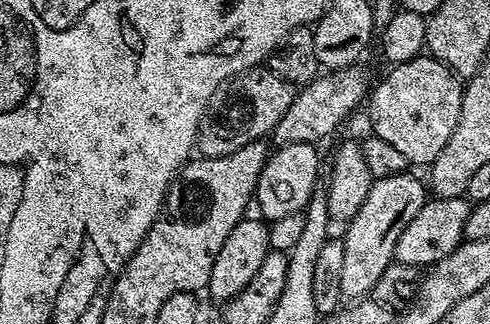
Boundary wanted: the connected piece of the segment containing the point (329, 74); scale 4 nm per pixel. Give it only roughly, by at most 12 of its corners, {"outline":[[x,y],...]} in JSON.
{"outline":[[362,66],[297,89],[273,143],[326,140],[367,99]]}

